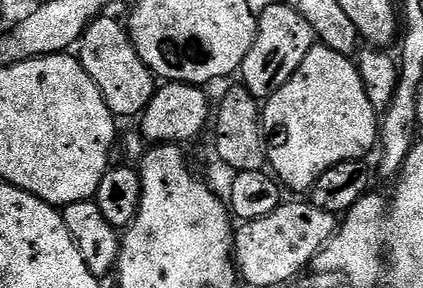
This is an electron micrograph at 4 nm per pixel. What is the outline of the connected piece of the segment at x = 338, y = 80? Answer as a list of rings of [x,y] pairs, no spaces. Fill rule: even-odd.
[[[319,42],[313,43],[311,50],[306,54],[306,58],[302,58],[302,66],[298,66],[298,70],[294,70],[294,74],[290,78],[290,82],[286,82],[278,91],[270,97],[267,97],[266,103],[262,108],[262,124],[266,129],[266,164],[274,173],[277,181],[285,189],[293,188],[296,192],[307,193],[318,182],[318,178],[322,174],[326,174],[326,170],[335,164],[341,164],[347,160],[358,160],[367,157],[367,152],[377,147],[378,144],[378,114],[374,110],[374,106],[370,106],[370,98],[366,98],[366,90],[362,86],[362,78],[360,71],[356,69],[355,63],[349,57],[343,56],[341,52],[330,50]]]

